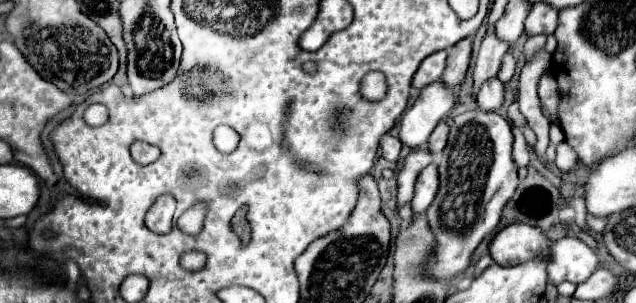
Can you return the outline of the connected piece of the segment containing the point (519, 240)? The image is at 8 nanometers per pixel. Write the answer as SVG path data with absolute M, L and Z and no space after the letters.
M524 223L504 227L490 241L490 257L502 267L524 263L540 251L546 257L546 235Z

